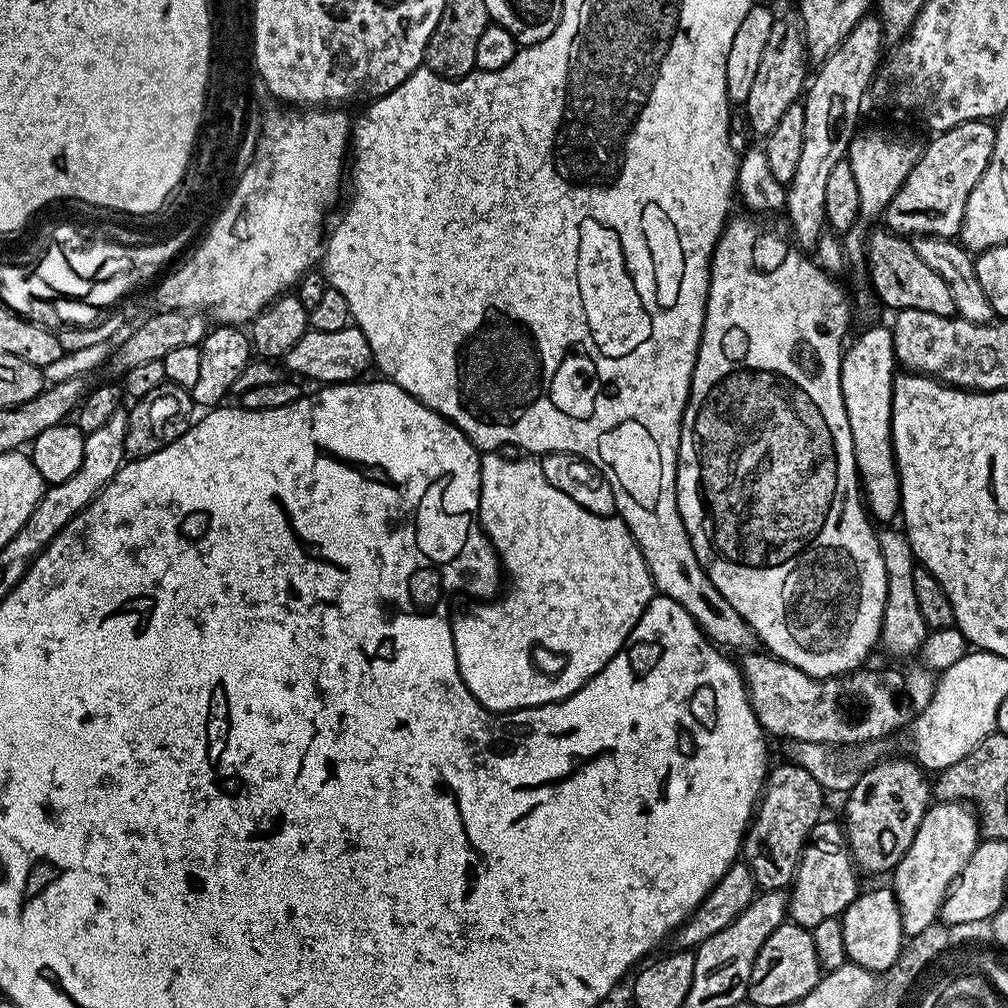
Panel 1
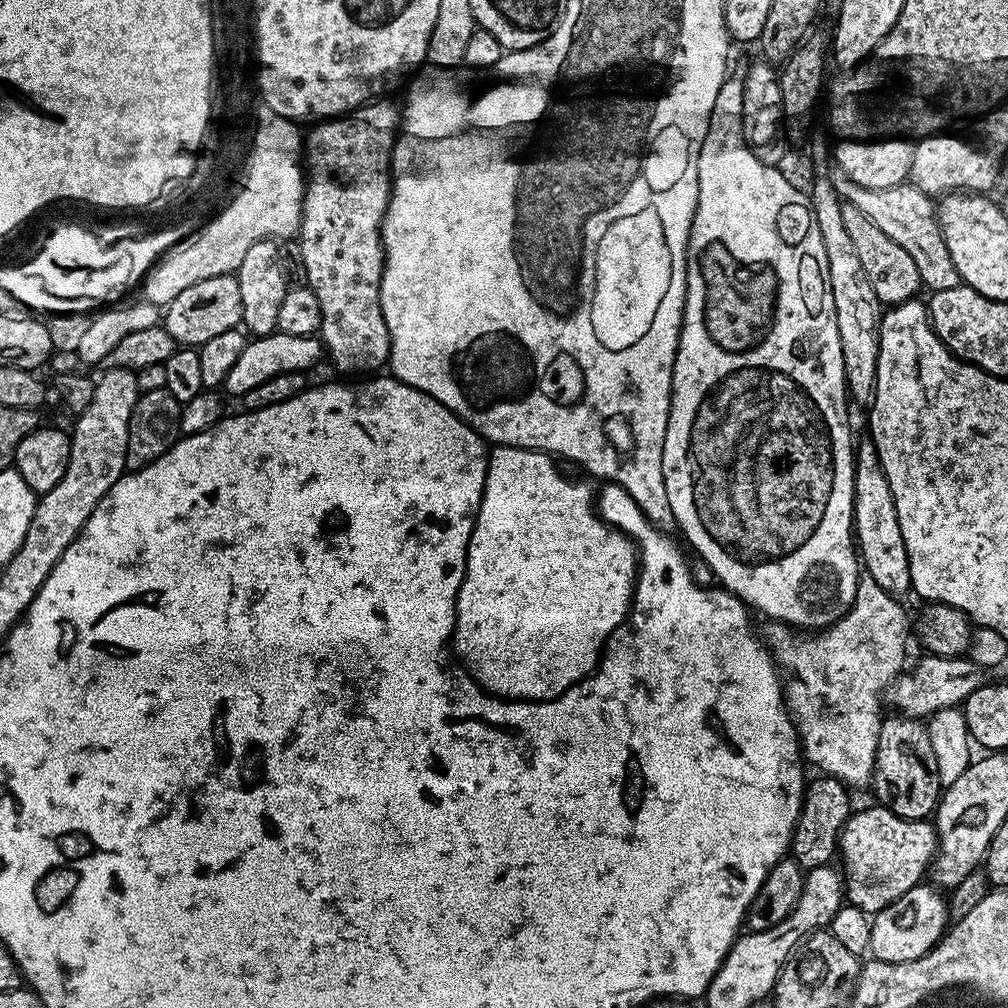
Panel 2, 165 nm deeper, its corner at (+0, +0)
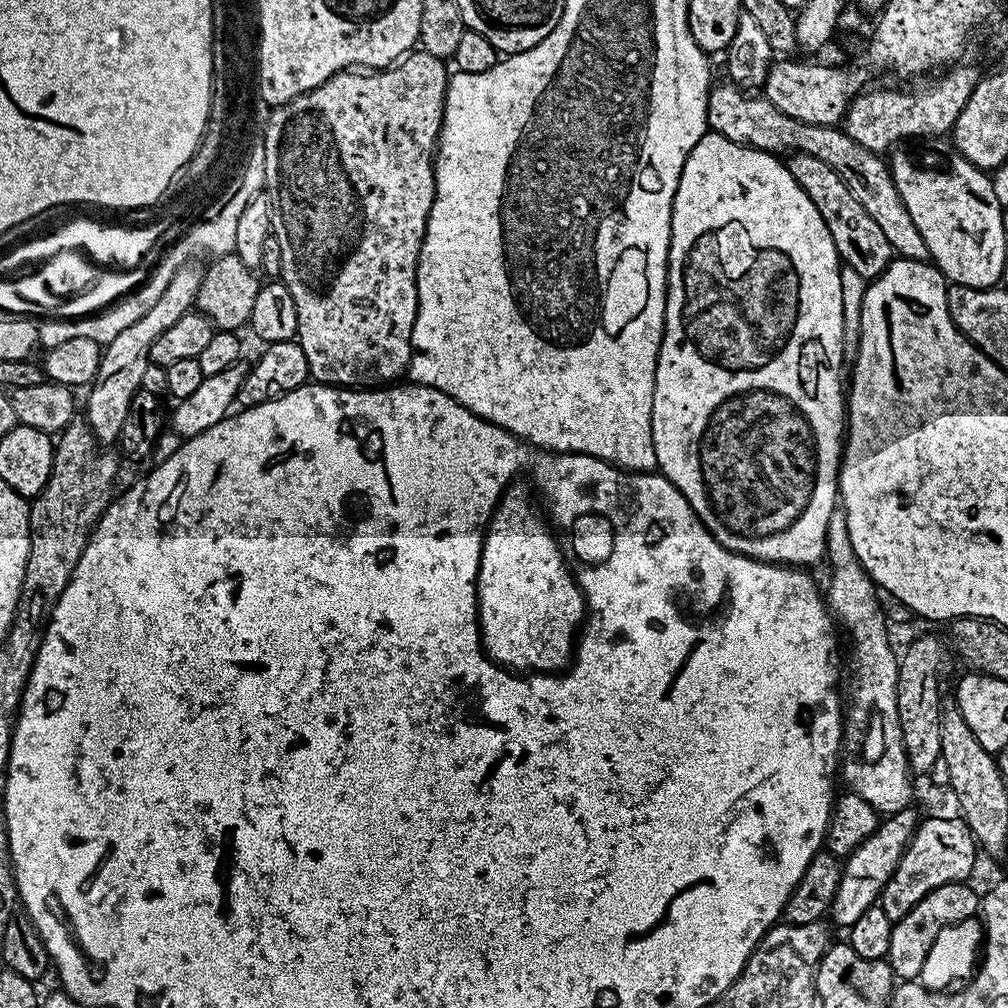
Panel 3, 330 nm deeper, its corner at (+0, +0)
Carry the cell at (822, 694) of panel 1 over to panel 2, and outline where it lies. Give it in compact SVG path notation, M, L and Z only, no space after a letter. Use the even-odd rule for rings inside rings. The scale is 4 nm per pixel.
M921 655L920 664L901 671L890 685L890 697L897 713L917 718L929 718L936 712L963 705L986 683L985 665L963 656ZM909 671L909 672L908 672Z

